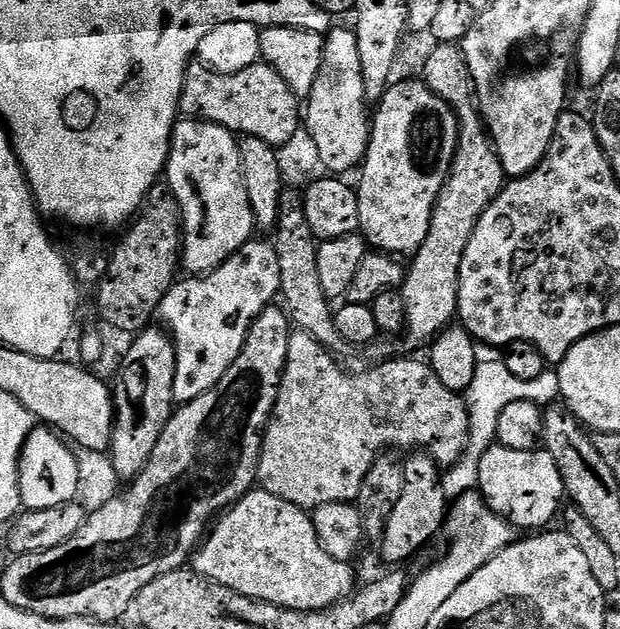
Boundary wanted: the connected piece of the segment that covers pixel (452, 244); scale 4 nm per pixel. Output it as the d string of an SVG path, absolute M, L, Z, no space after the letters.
M455 43L439 44L426 60L422 81L435 95L442 97L452 106L460 121L456 156L446 185L441 189L432 210L430 233L426 233L426 241L422 241L422 245L411 256L412 264L407 264L402 288L406 307L406 336L408 335L412 343L428 345L457 318L462 253L466 253L466 245L470 245L470 233L474 233L482 213L486 213L494 197L498 197L498 193L503 189L506 176L489 128L485 120L484 123L480 120L482 115L474 98L470 69L459 46Z

